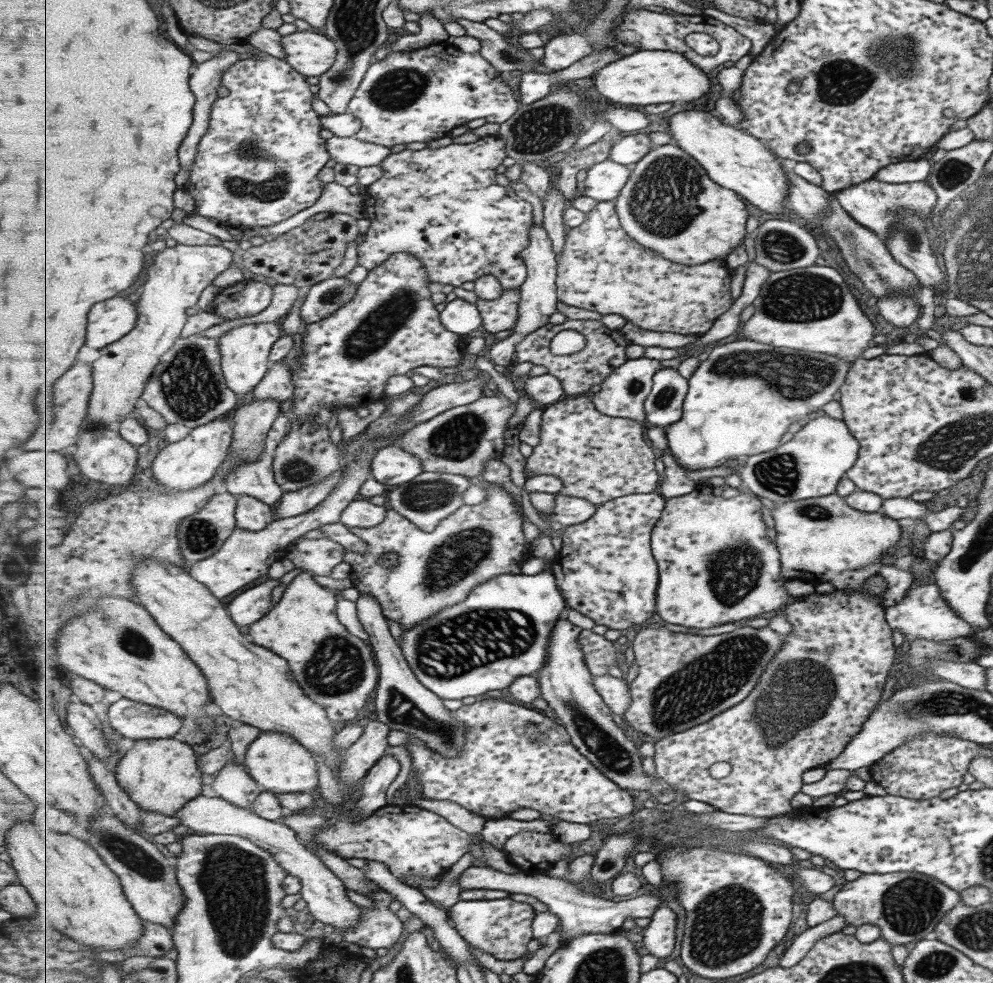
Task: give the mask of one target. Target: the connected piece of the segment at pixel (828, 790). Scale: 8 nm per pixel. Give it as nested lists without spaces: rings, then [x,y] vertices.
[[[861,767],[855,771],[844,771],[843,769],[826,770],[820,780],[803,784],[802,792],[812,797],[813,800],[829,794],[840,794],[844,791],[845,780],[847,780],[849,776],[857,776],[857,778],[861,778],[863,782],[869,782],[869,780],[871,780],[868,767]]]

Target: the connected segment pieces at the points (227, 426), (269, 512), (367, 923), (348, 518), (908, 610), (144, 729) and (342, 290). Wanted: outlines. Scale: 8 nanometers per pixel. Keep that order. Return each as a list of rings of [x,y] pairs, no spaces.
[[[231,417],[215,419],[209,424],[191,428],[187,438],[169,443],[160,450],[152,462],[153,476],[167,489],[188,490],[209,483],[226,462],[234,442],[234,425]]]
[[[245,494],[239,495],[238,499],[236,516],[239,528],[245,528],[251,532],[259,532],[259,530],[267,528],[269,524],[275,521],[274,507],[261,502],[261,499]]]
[[[387,890],[373,892],[369,898],[373,900],[372,906],[362,907],[361,924],[345,932],[345,941],[360,944],[374,951],[379,948],[393,948],[405,932],[403,920],[389,910],[389,904],[397,898]]]
[[[367,498],[357,499],[343,510],[340,522],[349,528],[373,528],[385,520],[388,509],[372,504]]]
[[[931,581],[928,585],[909,588],[897,604],[884,610],[884,618],[891,629],[897,629],[909,642],[914,639],[944,641],[958,637],[968,638],[977,632],[945,603],[945,599],[939,593],[939,587]]]
[[[125,697],[112,703],[108,710],[107,715],[111,727],[119,734],[123,734],[124,737],[131,738],[134,742],[146,739],[170,739],[183,726],[183,716],[175,716],[169,710],[163,710],[163,708],[157,708],[157,706],[151,706],[151,704],[135,702],[135,700],[129,700]]]
[[[333,276],[319,284],[315,284],[308,290],[306,301],[300,310],[305,324],[313,324],[325,320],[339,308],[347,306],[360,284],[353,284],[349,278]]]

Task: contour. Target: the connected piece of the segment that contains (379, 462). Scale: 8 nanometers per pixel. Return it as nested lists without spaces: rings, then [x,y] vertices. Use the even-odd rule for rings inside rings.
[[[389,444],[377,450],[372,460],[372,476],[389,489],[411,482],[425,472],[421,458],[402,449],[398,444]]]

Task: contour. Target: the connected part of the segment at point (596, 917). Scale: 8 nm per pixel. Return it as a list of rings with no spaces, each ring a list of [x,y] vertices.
[[[474,864],[459,875],[458,886],[465,890],[504,890],[515,894],[530,894],[549,906],[560,918],[561,942],[565,942],[585,934],[616,933],[623,926],[623,922],[631,918],[652,918],[666,901],[655,893],[644,894],[625,901],[613,901],[587,893],[583,889],[570,884],[560,878],[551,877],[545,873],[528,875],[527,873],[505,873],[491,865]]]

